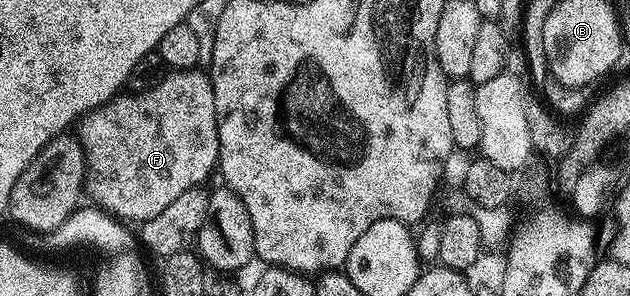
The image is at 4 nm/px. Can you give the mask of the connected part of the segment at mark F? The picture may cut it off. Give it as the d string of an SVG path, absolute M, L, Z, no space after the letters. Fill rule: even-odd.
M199 68L165 72L165 77L157 85L152 85L149 89L142 90L141 93L132 94L125 92L123 95L117 95L112 100L107 101L102 107L98 107L79 118L78 130L80 129L80 133L78 132L78 140L80 146L84 149L84 163L86 166L84 188L87 196L92 196L93 199L91 200L105 212L112 214L115 218L125 223L139 223L146 219L154 219L154 215L162 215L163 209L170 207L170 203L174 203L174 199L178 199L178 195L203 186L205 184L203 181L211 173L214 173L220 160L218 127L216 126L216 112L214 111L214 87L212 86L211 76L207 72L200 72Z

